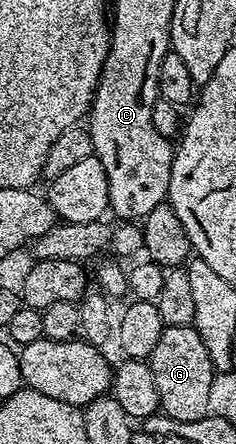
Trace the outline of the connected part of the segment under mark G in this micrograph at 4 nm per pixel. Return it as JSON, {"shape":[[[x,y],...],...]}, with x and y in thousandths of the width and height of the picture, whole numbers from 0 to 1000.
{"shape":[[[818,734],[691,736],[678,770],[661,770],[661,788],[644,788],[627,818],[644,851],[661,851],[661,887],[678,887],[669,917],[686,932],[750,950],[809,950],[873,937],[886,923],[881,883],[915,831]]]}

